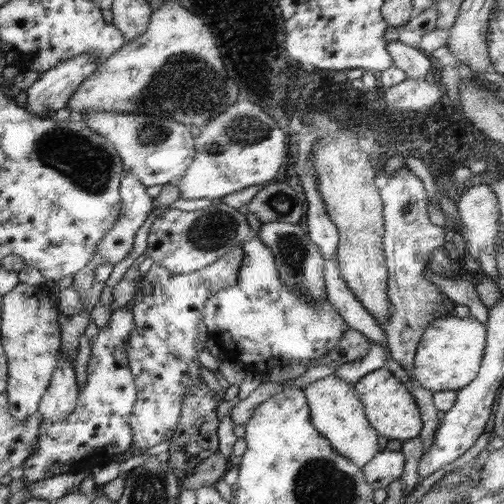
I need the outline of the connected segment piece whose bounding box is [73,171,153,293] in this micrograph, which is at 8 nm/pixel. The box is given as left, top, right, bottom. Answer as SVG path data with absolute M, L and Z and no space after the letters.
M132 171L125 172L120 181L119 193L121 196L121 209L120 216L115 226L113 226L106 234L103 240L98 243L97 251L91 258L91 261L80 271L75 274L73 283L80 288L83 288L87 293L91 293L98 286L94 283L95 268L100 263L109 262L110 264L118 264L121 260L124 260L128 253L133 248L134 235L140 226L144 224L148 214L152 212L152 201L153 198L146 191L147 186L143 185Z

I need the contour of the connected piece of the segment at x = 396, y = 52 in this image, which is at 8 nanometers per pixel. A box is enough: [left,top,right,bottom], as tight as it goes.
[387,40,431,79]

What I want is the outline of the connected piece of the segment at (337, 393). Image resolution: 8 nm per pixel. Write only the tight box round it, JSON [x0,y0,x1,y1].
[304,374,380,469]

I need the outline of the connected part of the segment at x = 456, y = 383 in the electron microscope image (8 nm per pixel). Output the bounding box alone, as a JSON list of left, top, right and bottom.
[414,316,487,390]

